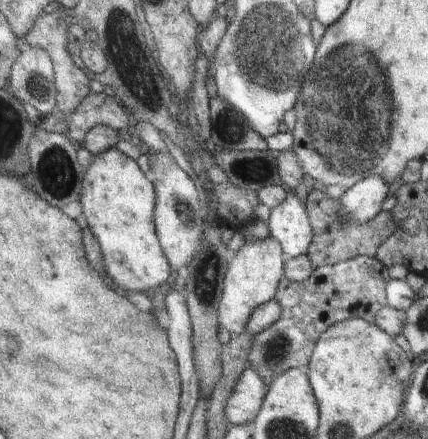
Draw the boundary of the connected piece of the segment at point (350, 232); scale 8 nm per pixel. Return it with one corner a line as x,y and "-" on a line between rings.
315,188
308,194
306,208
308,209
308,218
314,237
312,237
305,254
308,256
313,269
331,266
358,256
372,257
377,252
379,245
386,241
386,238
389,238
394,230
400,226
393,218
391,211
381,211
375,217
374,222
367,224
350,221
350,217
344,213
340,200
328,198
324,189

